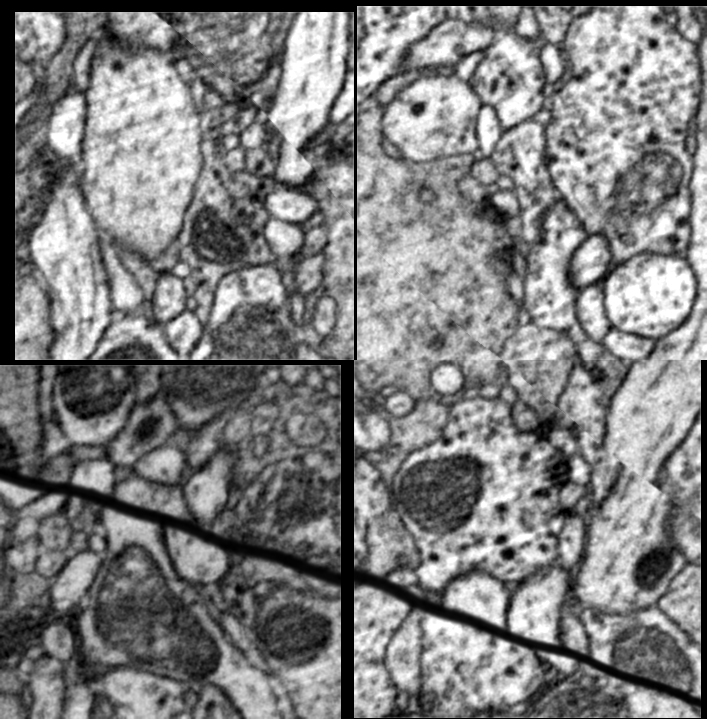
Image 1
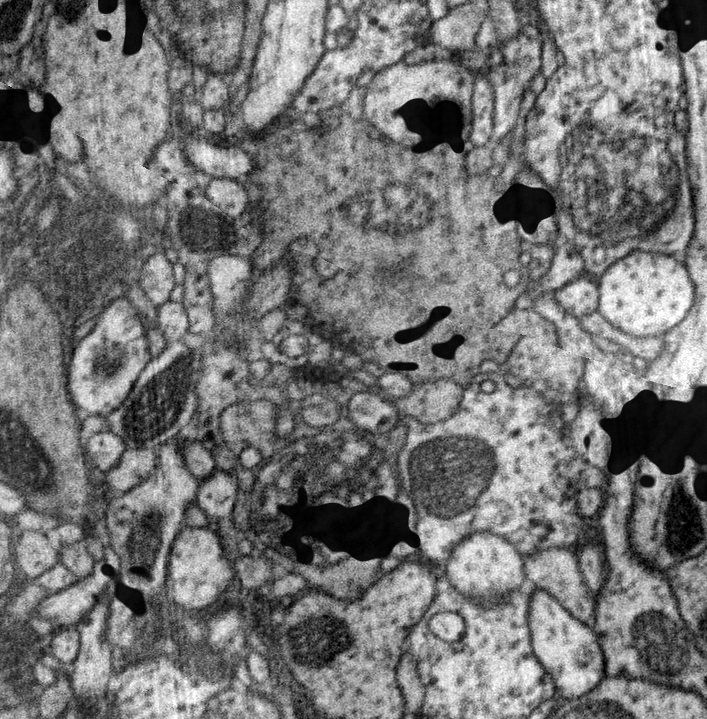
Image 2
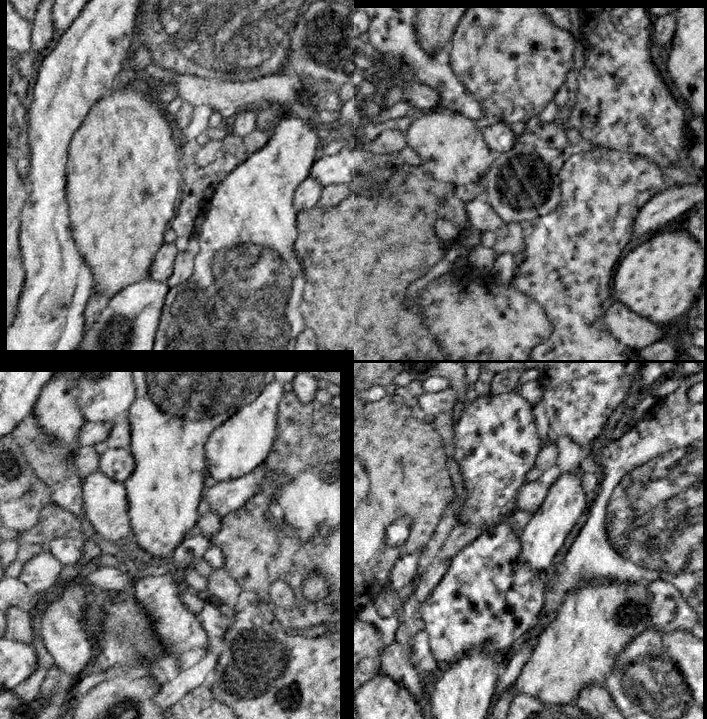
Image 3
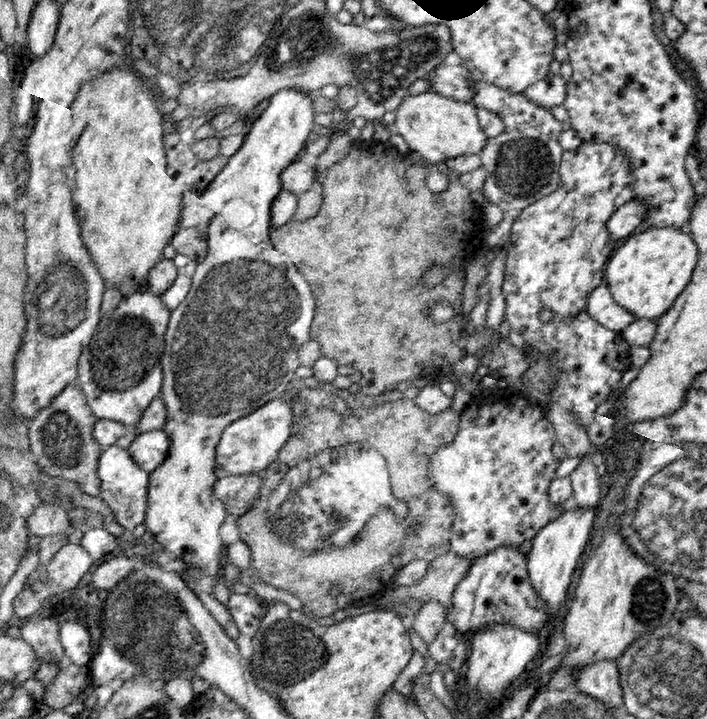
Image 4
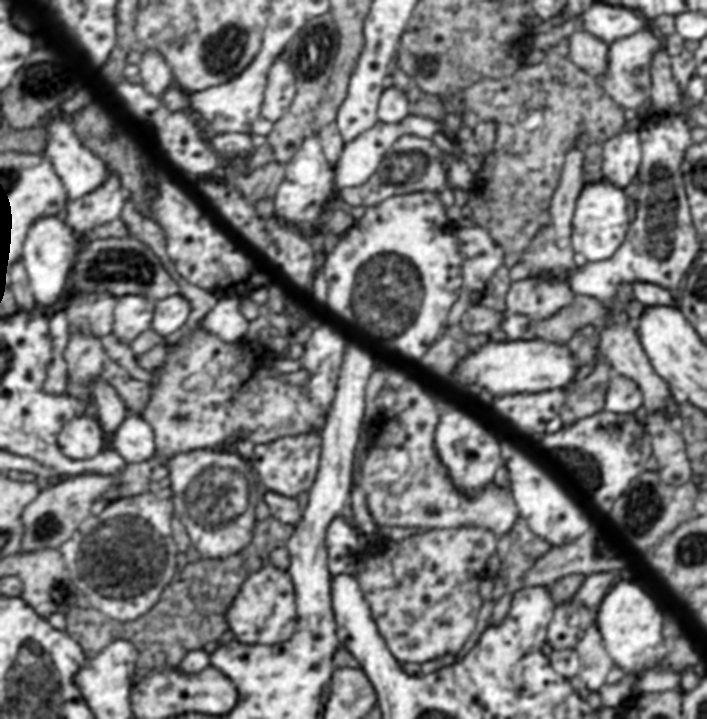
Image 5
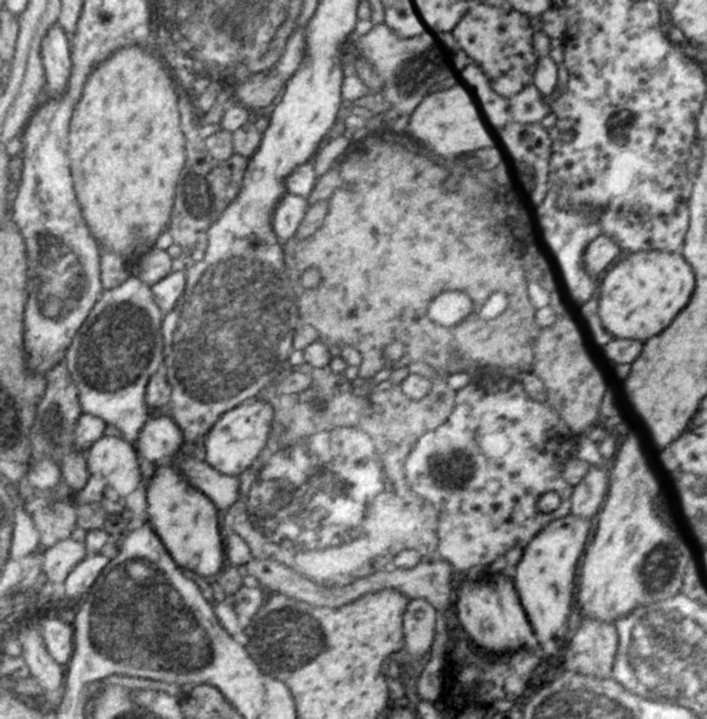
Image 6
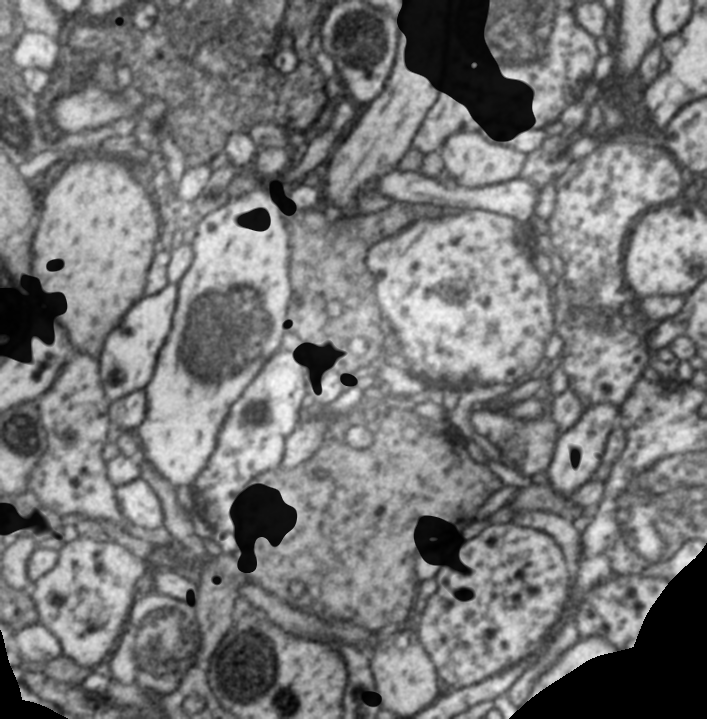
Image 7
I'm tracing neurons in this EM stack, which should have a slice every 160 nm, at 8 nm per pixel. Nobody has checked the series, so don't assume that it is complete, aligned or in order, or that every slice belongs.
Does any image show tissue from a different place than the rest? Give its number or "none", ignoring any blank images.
5

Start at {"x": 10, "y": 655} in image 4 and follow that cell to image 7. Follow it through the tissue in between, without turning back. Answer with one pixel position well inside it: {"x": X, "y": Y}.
{"x": 36, "y": 643}

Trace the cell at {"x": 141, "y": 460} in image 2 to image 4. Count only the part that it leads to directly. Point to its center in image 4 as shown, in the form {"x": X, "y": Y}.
{"x": 241, "y": 493}

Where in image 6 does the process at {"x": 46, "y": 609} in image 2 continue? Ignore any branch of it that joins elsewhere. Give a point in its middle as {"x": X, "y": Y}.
{"x": 85, "y": 574}

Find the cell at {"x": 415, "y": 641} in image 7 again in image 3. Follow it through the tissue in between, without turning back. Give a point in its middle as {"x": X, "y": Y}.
{"x": 388, "y": 712}

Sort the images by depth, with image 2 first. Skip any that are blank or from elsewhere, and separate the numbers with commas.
2, 1, 6, 4, 3, 7

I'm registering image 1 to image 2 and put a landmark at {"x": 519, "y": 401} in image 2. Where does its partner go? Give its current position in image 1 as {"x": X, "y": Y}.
{"x": 505, "y": 414}

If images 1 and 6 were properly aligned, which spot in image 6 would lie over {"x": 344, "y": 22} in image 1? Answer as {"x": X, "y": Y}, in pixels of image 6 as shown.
{"x": 347, "y": 13}

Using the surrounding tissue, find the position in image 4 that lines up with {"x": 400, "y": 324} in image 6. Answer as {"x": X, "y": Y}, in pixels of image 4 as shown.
{"x": 402, "y": 335}

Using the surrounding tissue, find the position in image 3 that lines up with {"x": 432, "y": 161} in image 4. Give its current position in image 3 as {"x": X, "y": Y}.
{"x": 439, "y": 175}

